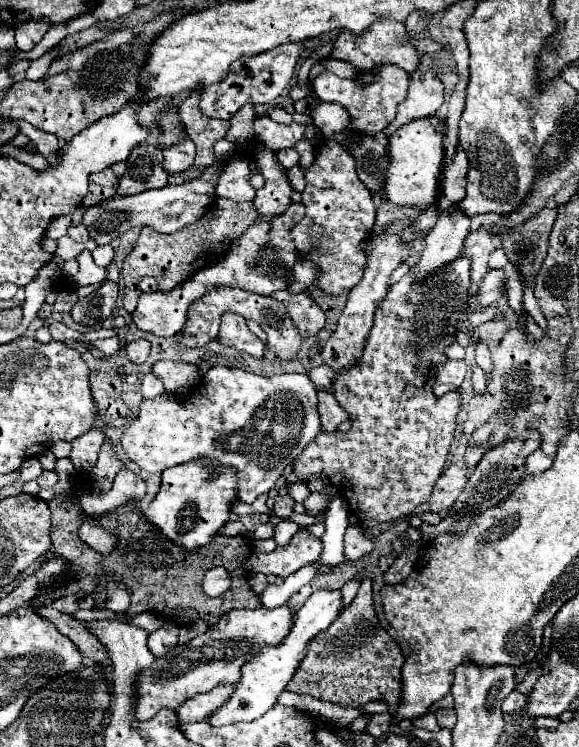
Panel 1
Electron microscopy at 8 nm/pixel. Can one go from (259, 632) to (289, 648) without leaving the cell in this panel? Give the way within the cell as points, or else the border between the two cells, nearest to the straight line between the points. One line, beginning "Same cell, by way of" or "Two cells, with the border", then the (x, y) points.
Two cells, with the border (242, 668), (252, 657), (255, 657), (260, 652), (261, 648), (268, 645), (279, 645), (284, 640), (284, 637), (288, 635), (294, 624), (294, 614)

